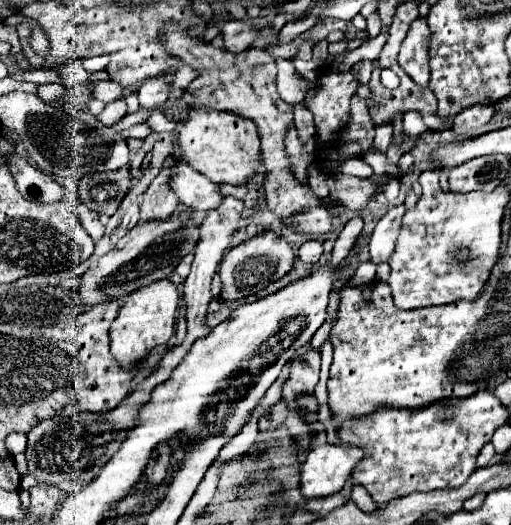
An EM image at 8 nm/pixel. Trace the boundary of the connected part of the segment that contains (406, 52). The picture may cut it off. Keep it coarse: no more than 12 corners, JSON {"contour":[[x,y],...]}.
{"contour":[[416,18],[398,64],[418,86],[430,80],[428,22]]}

